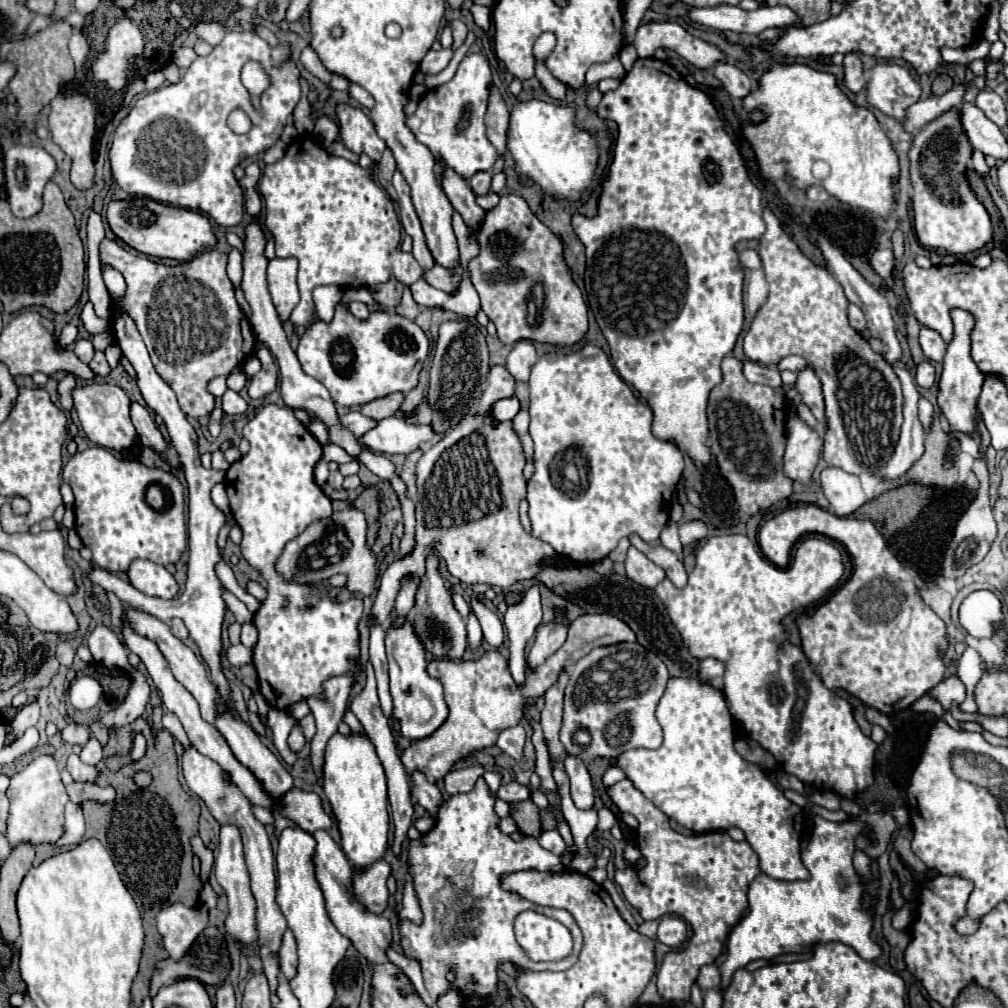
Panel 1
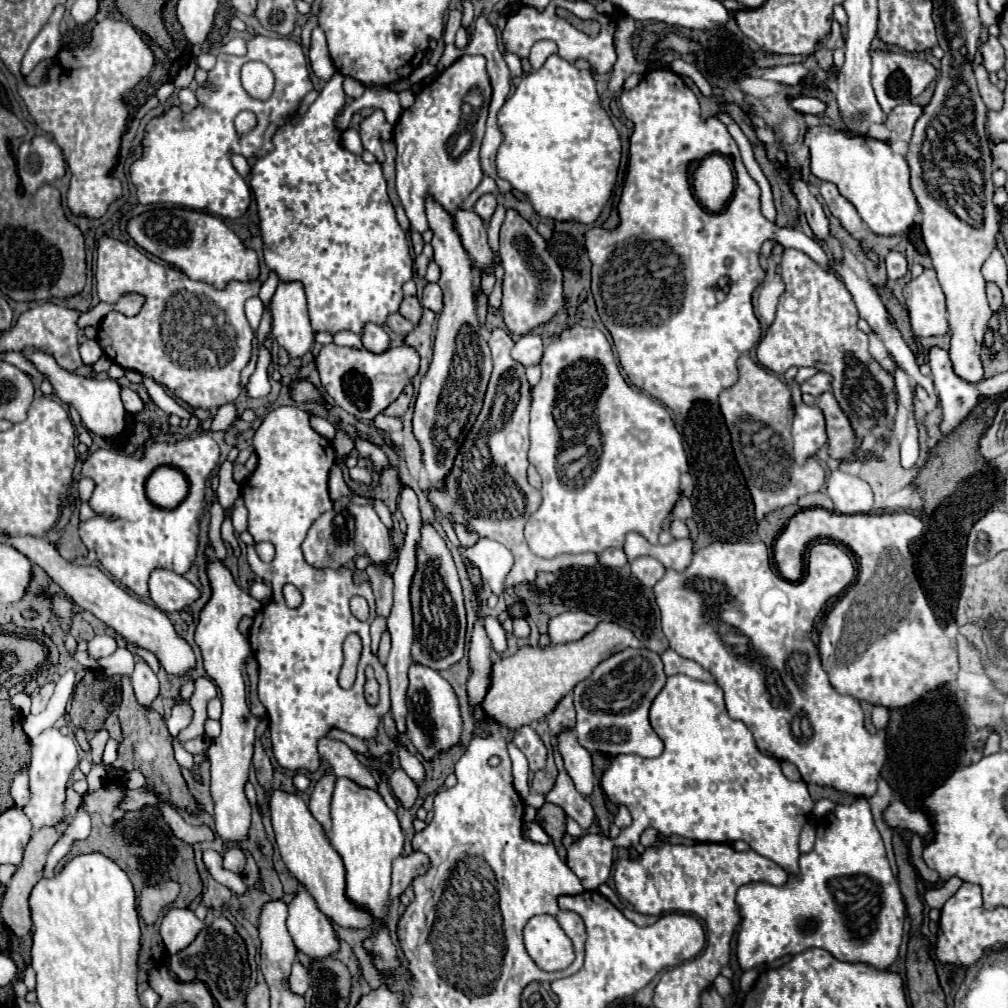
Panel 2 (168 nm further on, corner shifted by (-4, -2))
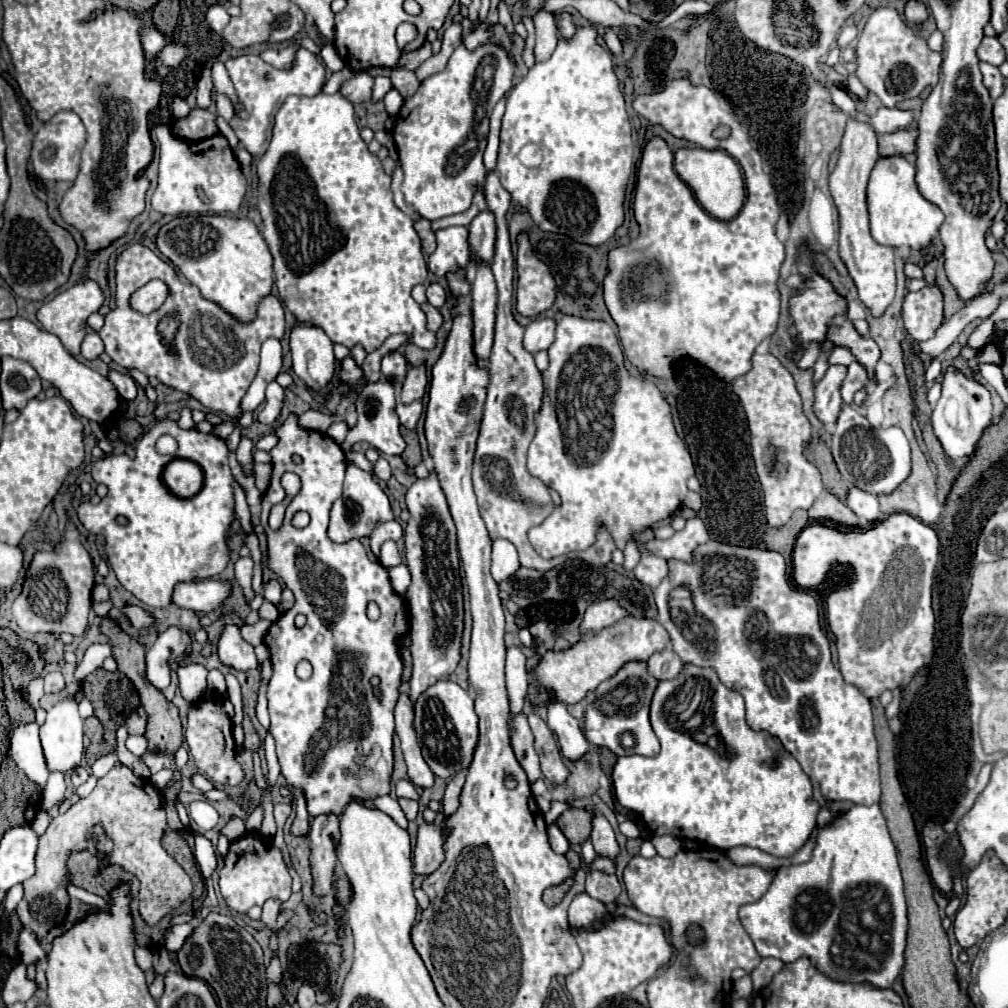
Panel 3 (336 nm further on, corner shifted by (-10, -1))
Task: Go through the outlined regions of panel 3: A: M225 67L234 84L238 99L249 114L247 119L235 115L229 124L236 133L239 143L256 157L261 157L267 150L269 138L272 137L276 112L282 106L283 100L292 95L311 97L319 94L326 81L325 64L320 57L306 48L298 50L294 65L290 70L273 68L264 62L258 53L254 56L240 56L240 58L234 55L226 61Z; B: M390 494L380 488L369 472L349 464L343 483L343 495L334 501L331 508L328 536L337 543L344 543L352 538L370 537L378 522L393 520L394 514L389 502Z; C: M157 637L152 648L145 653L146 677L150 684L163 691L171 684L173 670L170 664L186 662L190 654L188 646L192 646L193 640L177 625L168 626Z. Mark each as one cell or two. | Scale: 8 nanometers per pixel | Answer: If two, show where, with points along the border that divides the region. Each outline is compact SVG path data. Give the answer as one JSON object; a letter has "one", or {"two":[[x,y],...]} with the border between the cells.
{"A":"one","B":"one","C":"one"}

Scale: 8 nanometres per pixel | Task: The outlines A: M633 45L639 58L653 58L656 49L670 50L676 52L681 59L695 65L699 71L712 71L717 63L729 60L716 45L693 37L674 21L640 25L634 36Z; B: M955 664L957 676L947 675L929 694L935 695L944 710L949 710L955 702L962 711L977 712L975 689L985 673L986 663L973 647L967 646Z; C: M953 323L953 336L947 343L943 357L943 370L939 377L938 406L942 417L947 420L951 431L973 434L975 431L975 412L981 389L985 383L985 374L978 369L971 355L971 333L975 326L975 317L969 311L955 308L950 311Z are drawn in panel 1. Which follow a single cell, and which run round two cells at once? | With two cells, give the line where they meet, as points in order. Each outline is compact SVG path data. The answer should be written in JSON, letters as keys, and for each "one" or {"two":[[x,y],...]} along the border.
{"A":"one","B":{"two":[[956,677],[963,684],[965,692],[965,696],[960,703]]},"C":"one"}

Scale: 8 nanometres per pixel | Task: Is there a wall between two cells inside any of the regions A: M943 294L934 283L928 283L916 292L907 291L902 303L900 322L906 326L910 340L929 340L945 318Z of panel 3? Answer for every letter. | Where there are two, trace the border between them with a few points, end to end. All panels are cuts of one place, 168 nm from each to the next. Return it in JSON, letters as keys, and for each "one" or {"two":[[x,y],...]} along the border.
{"A":"one"}

